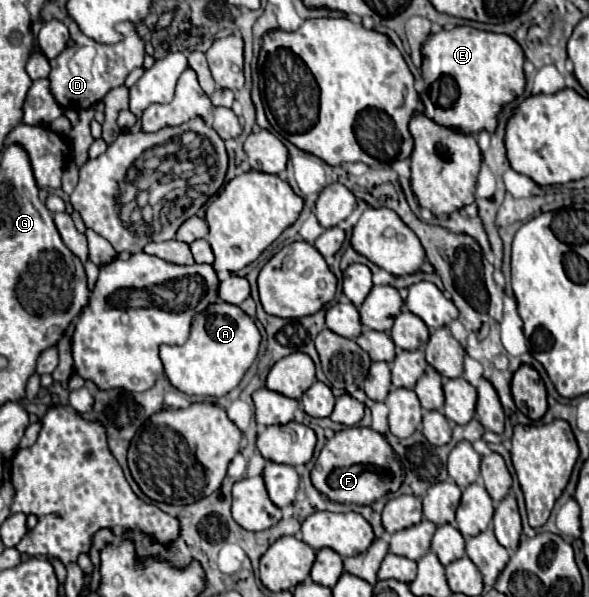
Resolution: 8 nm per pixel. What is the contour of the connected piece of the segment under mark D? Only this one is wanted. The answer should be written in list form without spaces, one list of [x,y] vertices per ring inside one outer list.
[[[70,22],[70,36],[76,42],[76,46],[66,48],[58,58],[54,58],[50,62],[52,72],[48,76],[50,80],[50,92],[56,100],[58,106],[62,106],[64,110],[86,110],[90,106],[94,106],[96,102],[100,102],[112,88],[122,86],[126,76],[142,66],[142,50],[144,50],[144,42],[138,38],[136,34],[136,26],[130,28],[130,24],[118,24],[118,32],[122,32],[124,40],[112,46],[106,44],[98,44],[86,36],[82,36],[82,32],[78,32],[78,26],[74,22]]]

